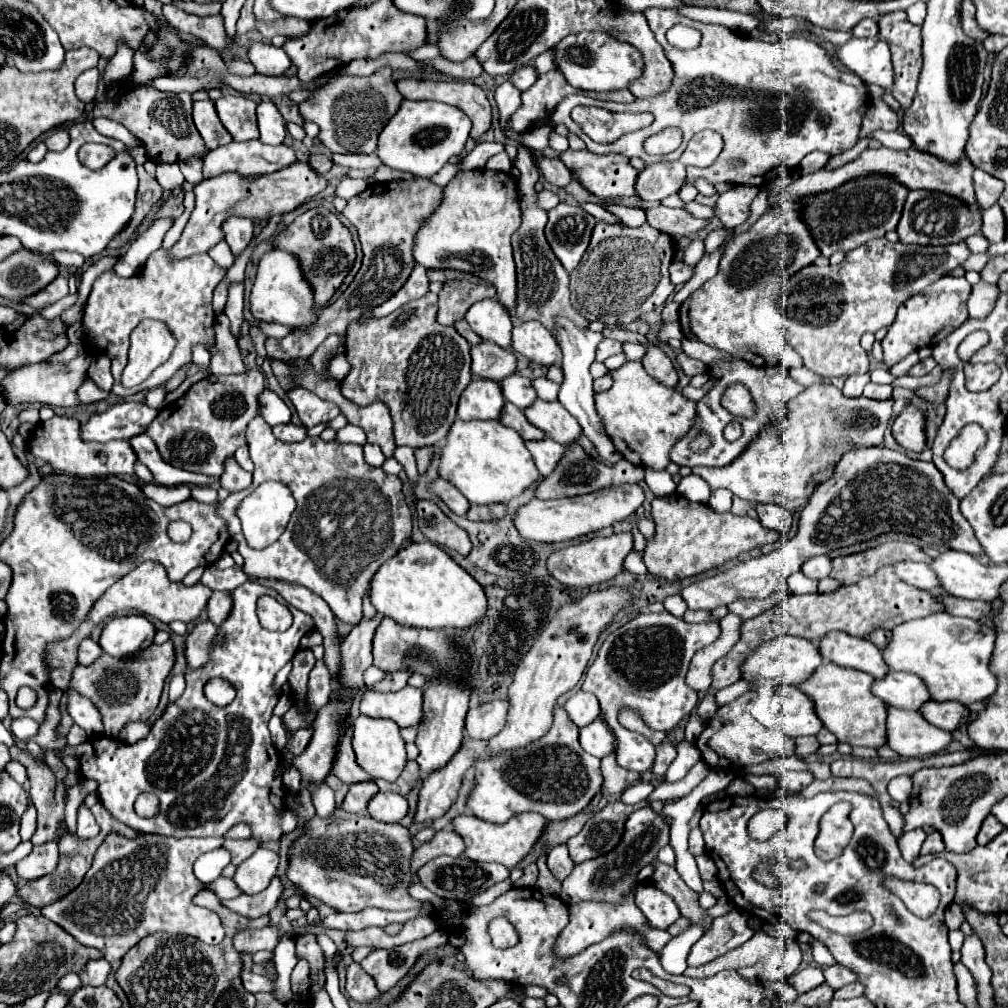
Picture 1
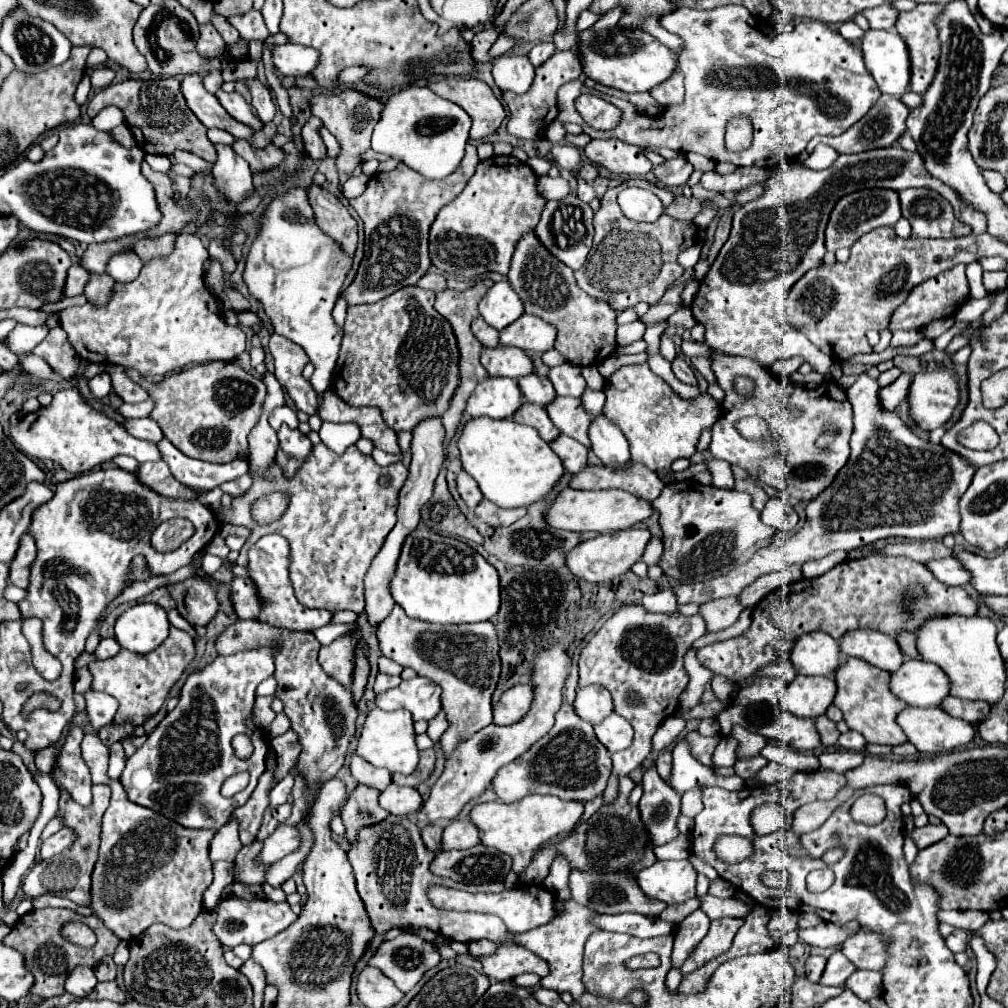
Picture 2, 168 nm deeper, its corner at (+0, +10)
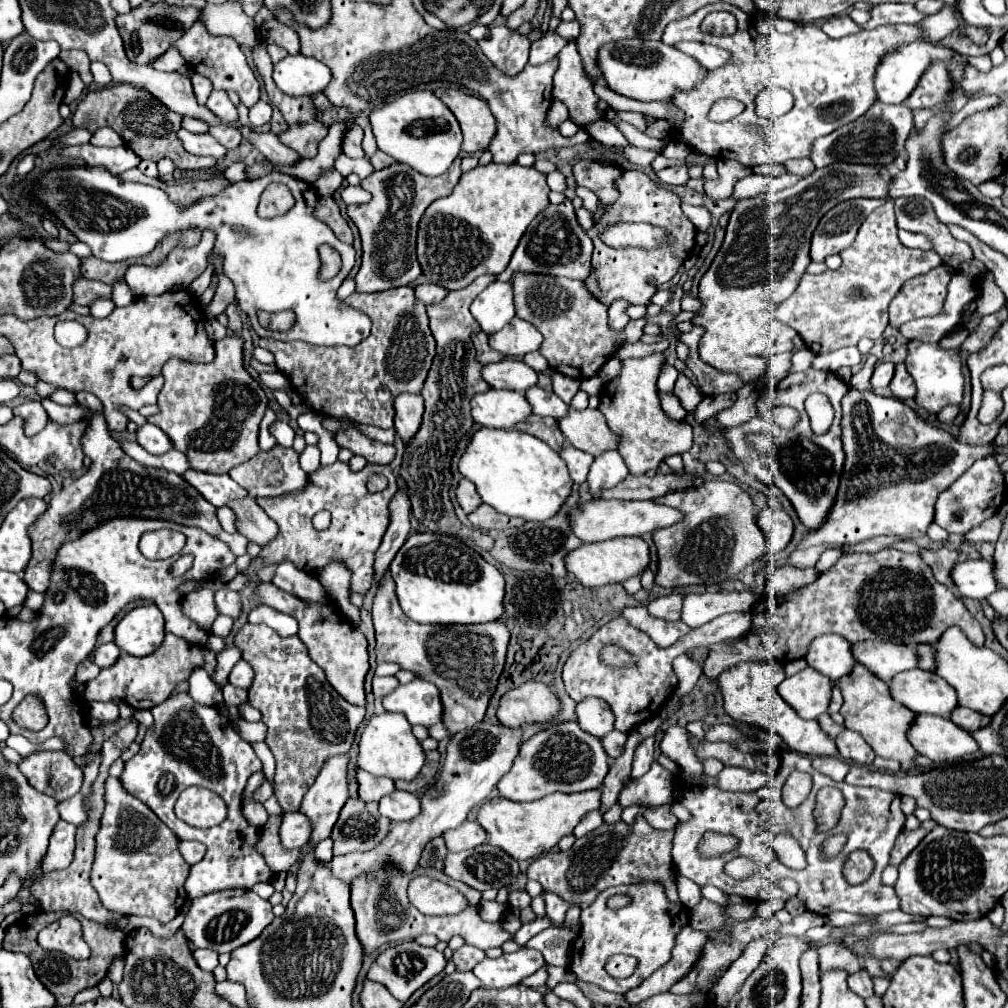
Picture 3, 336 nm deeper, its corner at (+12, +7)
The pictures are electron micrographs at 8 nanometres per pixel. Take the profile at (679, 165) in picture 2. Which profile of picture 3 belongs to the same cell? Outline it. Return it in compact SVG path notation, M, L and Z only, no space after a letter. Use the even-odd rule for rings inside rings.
M680 165L680 167L668 167L658 171L658 179L666 185L686 185L688 177L688 165Z

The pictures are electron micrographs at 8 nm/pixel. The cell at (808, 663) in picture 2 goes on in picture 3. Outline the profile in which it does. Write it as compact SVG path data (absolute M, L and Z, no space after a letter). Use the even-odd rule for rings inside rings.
M822 635L814 639L808 649L806 661L810 667L834 681L842 675L848 675L856 663L852 655L852 645L840 635Z

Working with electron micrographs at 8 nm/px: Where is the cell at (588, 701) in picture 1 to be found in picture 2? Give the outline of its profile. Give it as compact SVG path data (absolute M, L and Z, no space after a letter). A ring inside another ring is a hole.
M602 686L578 688L576 700L574 700L574 710L582 720L586 720L590 724L596 724L612 712L610 692Z

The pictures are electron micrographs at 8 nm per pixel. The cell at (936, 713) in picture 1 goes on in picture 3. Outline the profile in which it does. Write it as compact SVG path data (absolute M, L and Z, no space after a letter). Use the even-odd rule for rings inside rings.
M958 707L958 709L954 709L954 713L952 713L952 721L954 721L958 727L966 729L968 733L972 733L972 731L978 731L978 729L986 727L986 725L990 723L990 717L978 713L978 711L966 709L966 707Z

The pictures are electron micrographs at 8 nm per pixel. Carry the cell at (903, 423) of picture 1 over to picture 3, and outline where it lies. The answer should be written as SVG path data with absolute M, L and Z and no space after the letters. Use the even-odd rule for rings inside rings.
M910 341L908 343L908 357L906 357L908 373L914 377L916 383L916 403L930 411L940 413L942 407L950 403L960 403L964 395L964 375L960 363L960 349L942 349L938 343L922 343Z

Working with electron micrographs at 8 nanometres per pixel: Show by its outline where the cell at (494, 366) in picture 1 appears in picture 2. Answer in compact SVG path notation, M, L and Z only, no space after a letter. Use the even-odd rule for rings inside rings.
M504 346L498 348L482 348L482 366L488 370L490 376L508 376L508 378L520 378L530 374L532 360L526 356L524 350L516 346Z

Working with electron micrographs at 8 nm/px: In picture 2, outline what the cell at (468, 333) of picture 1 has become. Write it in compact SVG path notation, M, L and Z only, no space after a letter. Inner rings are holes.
M478 316L478 318L474 320L472 332L474 332L474 336L476 336L484 346L490 346L490 348L492 348L492 346L498 346L498 330L492 328L492 326L488 326L482 316Z

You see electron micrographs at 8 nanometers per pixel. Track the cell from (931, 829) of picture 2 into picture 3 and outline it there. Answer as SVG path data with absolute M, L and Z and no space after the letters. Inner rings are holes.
M904 829L902 831L902 835L898 835L898 839L896 839L896 845L894 845L894 851L892 851L892 855L890 855L890 865L900 865L904 859L906 859L906 855L926 837L926 829L916 829L916 831L908 831L908 829Z

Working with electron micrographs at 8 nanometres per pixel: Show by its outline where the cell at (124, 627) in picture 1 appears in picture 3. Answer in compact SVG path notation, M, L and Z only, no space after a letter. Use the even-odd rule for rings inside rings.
M156 605L132 609L116 625L116 645L130 655L150 655L164 641L164 615Z

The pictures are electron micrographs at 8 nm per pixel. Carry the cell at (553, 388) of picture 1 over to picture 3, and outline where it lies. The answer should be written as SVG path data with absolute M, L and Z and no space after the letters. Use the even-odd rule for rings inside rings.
M554 371L554 373L552 373L552 387L554 387L554 393L556 393L562 401L570 403L572 397L576 395L578 387L580 387L580 381L576 383L572 377L566 377L566 375L560 375L560 373Z

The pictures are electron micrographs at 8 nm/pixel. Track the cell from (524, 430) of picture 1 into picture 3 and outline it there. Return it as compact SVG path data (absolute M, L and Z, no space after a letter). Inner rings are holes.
M530 415L524 423L518 425L520 431L524 433L530 433L538 439L542 439L544 443L548 443L554 451L562 451L564 449L564 435L558 427L558 421L554 423L554 419L546 419L546 417L538 417L538 415Z

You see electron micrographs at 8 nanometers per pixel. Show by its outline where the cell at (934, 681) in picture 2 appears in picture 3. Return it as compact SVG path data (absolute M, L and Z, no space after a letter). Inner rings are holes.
M924 669L898 673L894 681L890 681L890 693L898 703L916 713L950 717L950 713L958 707L954 687L950 687L950 683L946 683L940 675Z

